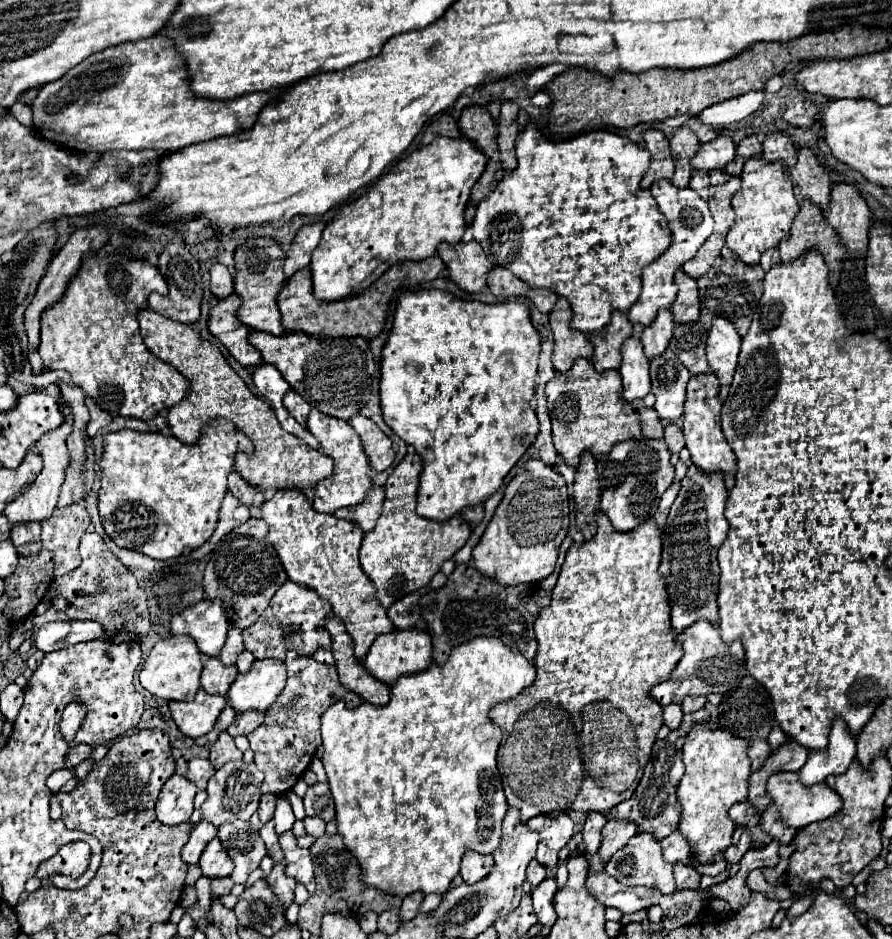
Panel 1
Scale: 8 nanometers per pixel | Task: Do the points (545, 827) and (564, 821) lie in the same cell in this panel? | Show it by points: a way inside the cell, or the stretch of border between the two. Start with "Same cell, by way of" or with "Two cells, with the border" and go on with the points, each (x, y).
Same cell, by way of (549, 831), (564, 822)

